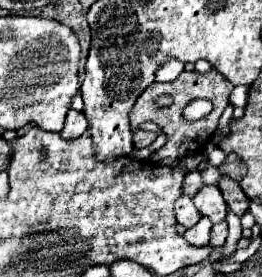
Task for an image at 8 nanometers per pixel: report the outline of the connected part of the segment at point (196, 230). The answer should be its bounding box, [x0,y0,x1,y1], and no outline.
[183,216,213,246]

